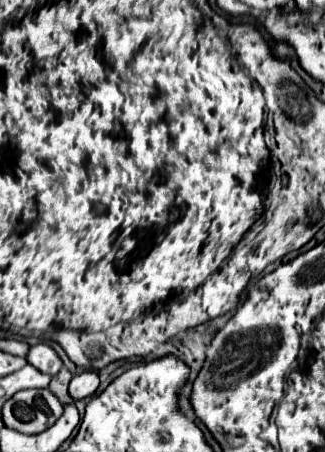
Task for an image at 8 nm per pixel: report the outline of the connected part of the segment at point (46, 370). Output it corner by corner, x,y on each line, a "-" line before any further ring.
47,344
33,346
29,350
29,354
27,354
27,362
31,366
35,366
37,370
41,370
43,374
49,374
49,376
55,376
61,370
61,366
63,366
63,362
55,354
55,350
49,348

